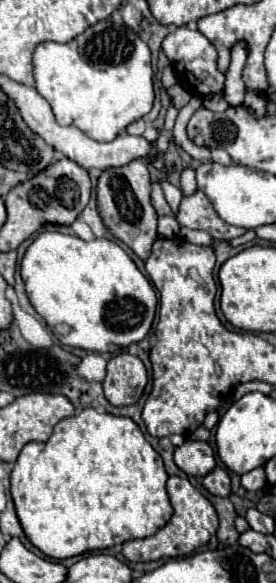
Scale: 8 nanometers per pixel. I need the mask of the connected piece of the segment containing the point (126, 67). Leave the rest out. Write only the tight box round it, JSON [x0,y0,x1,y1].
[34,20,154,142]

